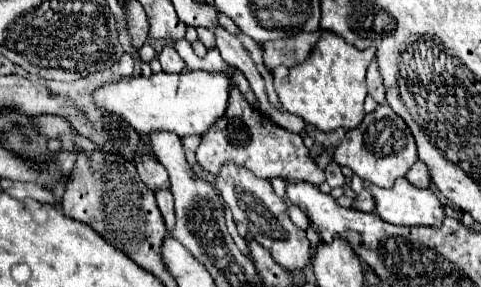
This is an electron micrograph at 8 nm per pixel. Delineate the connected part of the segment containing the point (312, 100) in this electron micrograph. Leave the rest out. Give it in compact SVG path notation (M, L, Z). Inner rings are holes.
M323 31L317 45L311 49L301 65L295 65L293 69L283 69L281 65L279 69L273 69L273 85L277 97L289 113L301 117L303 121L315 125L321 131L333 131L339 127L353 129L365 117L365 73L373 57L373 47L359 51L357 47L351 47L351 43L343 41L339 35Z

